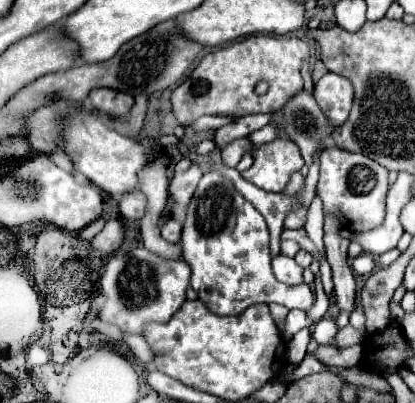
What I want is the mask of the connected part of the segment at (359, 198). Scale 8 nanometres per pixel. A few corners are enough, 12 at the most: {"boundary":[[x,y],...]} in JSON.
{"boundary":[[339,147],[321,153],[323,209],[371,231],[389,171]]}

